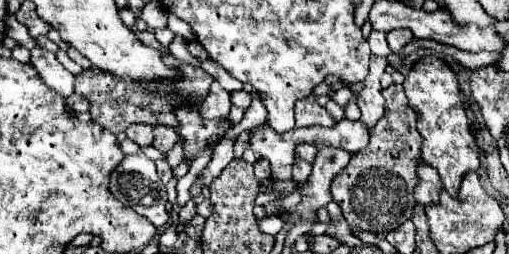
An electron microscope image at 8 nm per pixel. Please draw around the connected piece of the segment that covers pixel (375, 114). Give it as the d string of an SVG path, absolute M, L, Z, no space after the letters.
M370 57L370 71L368 77L362 83L350 85L354 93L358 93L358 107L362 111L360 121L372 129L376 121L384 115L384 97L380 93L380 75L386 69L386 59L384 57Z

